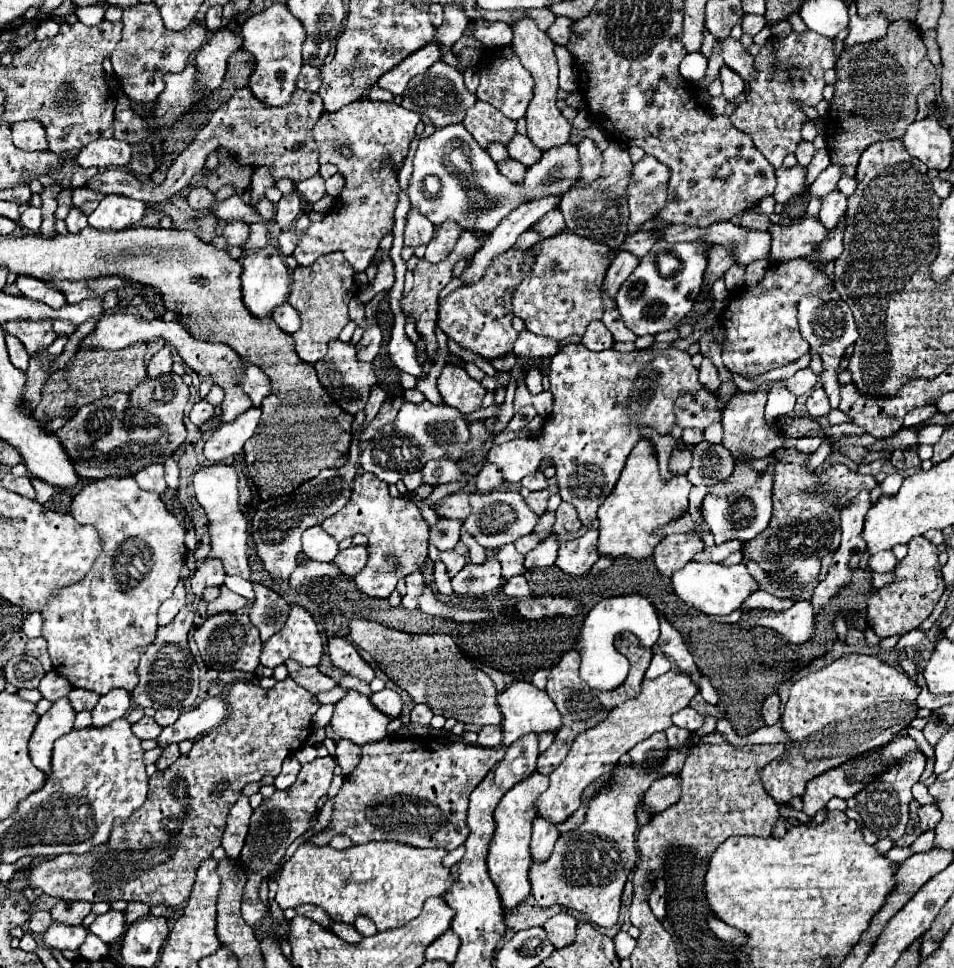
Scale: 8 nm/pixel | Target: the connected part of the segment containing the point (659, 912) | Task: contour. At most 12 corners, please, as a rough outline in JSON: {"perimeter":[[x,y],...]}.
{"perimeter":[[655,879],[647,897],[657,919],[665,917],[665,881]]}

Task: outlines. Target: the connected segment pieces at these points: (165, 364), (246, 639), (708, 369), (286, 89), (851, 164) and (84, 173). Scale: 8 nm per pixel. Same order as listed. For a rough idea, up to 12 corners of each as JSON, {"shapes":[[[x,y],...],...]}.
{"shapes":[[[165,345],[147,361],[147,377],[171,371],[171,351]],[[209,617],[193,635],[209,669],[255,671],[249,617]],[[703,357],[699,383],[709,391],[721,385],[719,373],[711,359]],[[275,3],[249,17],[249,89],[281,107],[303,67],[303,25]],[[913,21],[837,61],[827,149],[901,139],[935,83]],[[95,167],[79,169],[71,177],[71,187],[85,185],[97,175]]]}

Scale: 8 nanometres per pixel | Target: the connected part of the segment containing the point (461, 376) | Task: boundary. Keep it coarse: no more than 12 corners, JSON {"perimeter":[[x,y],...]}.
{"perimeter":[[453,365],[439,375],[439,393],[463,413],[481,409],[485,389]]}

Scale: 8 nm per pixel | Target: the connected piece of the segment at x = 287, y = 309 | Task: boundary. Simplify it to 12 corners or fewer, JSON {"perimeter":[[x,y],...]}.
{"perimeter":[[289,303],[273,313],[281,331],[293,335],[301,327],[299,313]]}

